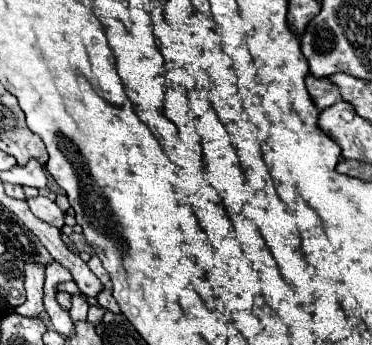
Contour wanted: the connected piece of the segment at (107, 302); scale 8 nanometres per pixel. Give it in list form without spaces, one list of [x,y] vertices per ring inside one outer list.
[[[103,288],[103,290],[97,294],[97,302],[99,302],[103,308],[111,310],[111,312],[119,312],[119,306],[117,306],[115,298],[111,296],[111,290],[109,290],[109,288]]]

